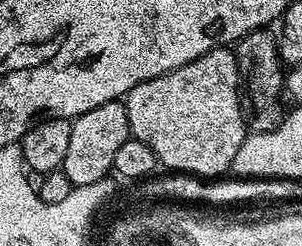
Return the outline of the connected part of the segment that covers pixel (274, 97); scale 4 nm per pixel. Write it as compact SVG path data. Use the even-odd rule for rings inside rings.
M269 29L254 30L248 36L244 36L233 47L234 59L238 61L238 76L241 89L244 91L245 101L249 109L244 117L251 134L260 132L272 132L283 120L284 109L284 63L278 55L278 40Z

